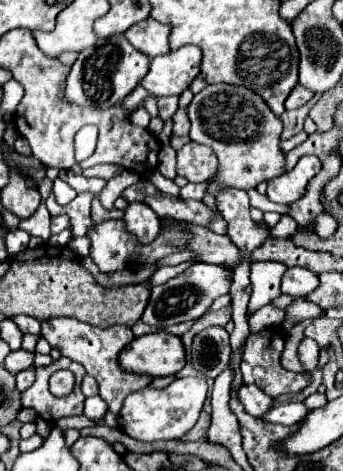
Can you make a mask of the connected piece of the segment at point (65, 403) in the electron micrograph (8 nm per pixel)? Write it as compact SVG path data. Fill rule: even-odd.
M60 357L58 361L52 361L48 367L36 367L36 381L30 389L22 391L22 407L34 409L44 421L54 423L62 417L72 417L72 415L82 415L84 411L84 393L80 391L82 377L86 375L84 367L68 357ZM58 369L70 369L76 377L74 393L66 397L54 397L48 391L48 379L54 371Z

